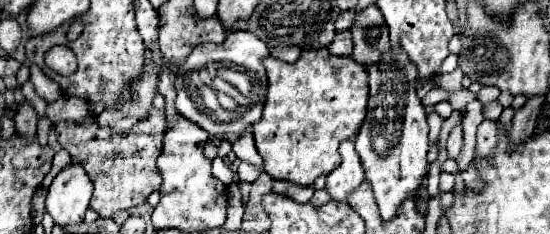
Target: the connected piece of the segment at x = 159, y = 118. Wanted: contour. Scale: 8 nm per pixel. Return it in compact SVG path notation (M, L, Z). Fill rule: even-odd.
M150 108L146 118L132 126L130 130L102 130L96 116L88 116L82 122L62 122L56 124L56 136L62 148L72 156L74 164L82 164L94 184L94 194L90 208L102 218L110 218L118 210L130 210L148 200L152 192L162 186L162 176L156 168L156 158L162 152L162 138L166 130L164 110Z

